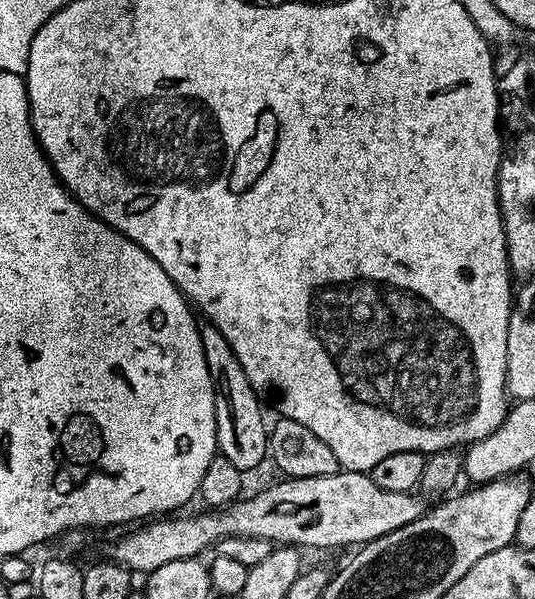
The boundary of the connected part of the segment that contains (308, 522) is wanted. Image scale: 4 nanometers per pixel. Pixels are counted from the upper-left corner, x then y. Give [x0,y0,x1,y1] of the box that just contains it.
[109,469,428,576]

